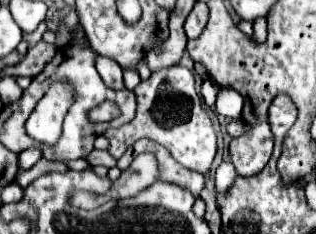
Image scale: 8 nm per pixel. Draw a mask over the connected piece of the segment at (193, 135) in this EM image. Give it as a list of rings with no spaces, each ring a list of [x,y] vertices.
[[[183,66],[155,70],[149,80],[141,82],[135,88],[135,96],[137,96],[135,118],[119,128],[107,128],[103,132],[103,136],[109,140],[109,154],[119,160],[135,140],[149,138],[165,146],[181,166],[207,174],[217,152],[217,132],[213,128],[213,120],[203,110],[201,98],[195,90],[193,72]]]

